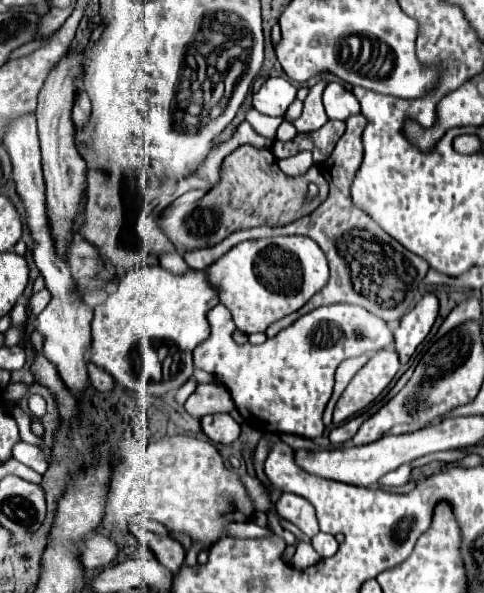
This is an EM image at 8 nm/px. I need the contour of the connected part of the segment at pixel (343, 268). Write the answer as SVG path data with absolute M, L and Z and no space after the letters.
M357 114L357 116L347 120L345 134L337 142L331 158L321 168L321 172L325 174L325 178L331 184L329 198L313 214L309 214L305 218L299 218L297 222L291 222L289 226L281 226L281 228L261 226L261 228L241 230L241 232L231 234L229 238L225 238L223 242L219 242L211 248L191 250L191 252L183 254L185 262L191 268L207 270L217 258L221 258L225 252L229 252L233 246L237 246L239 242L245 242L245 240L259 240L259 238L273 238L273 236L293 236L293 234L303 234L303 236L313 238L321 246L321 250L325 252L325 256L329 260L331 278L329 278L327 286L321 292L317 292L301 310L273 322L265 330L267 336L275 336L279 330L293 324L299 316L311 312L319 306L327 306L327 304L347 302L347 304L363 306L365 310L381 316L391 326L397 326L401 316L413 306L413 294L415 294L417 286L421 284L421 280L425 278L425 274L429 270L427 262L423 258L411 254L409 250L405 250L397 240L393 240L387 232L383 232L363 210L355 208L353 202L351 202L349 188L351 188L355 172L357 172L357 168L361 166L361 160L363 160L361 136L363 136L365 126L367 126L367 118L363 114Z

